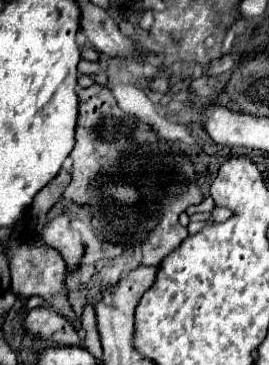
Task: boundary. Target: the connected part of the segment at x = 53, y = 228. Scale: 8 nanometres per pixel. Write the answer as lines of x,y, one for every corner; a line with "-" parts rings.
61,213
55,219
51,219
43,227
43,241
61,253
71,273
79,269
85,245
81,241
81,235
71,227
71,213

